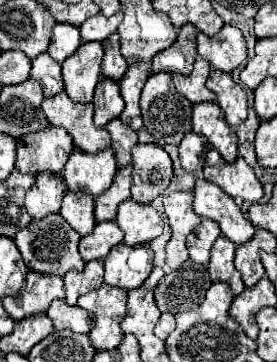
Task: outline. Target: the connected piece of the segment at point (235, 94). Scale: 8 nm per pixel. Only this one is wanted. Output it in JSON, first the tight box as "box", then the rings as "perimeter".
{"box":[207,70,247,128],"perimeter":[[[211,70],[207,78],[207,88],[217,94],[217,102],[225,112],[225,120],[231,128],[237,128],[247,118],[247,94],[233,82],[231,74]]]}

